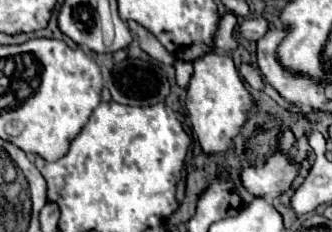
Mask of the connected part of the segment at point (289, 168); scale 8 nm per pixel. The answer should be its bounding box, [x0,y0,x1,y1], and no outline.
[241,130,299,198]

